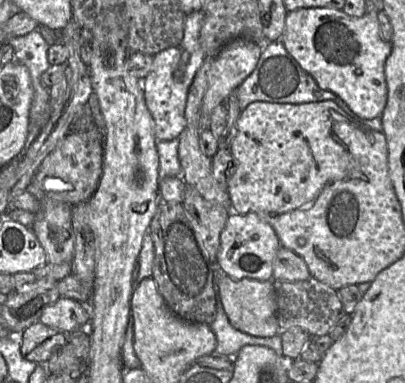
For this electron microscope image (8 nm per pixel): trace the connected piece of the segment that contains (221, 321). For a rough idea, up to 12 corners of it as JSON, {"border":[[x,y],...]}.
{"border":[[218,298],[210,325],[217,345],[211,355],[235,358],[246,345],[282,355],[280,335],[256,337],[235,329]]}

